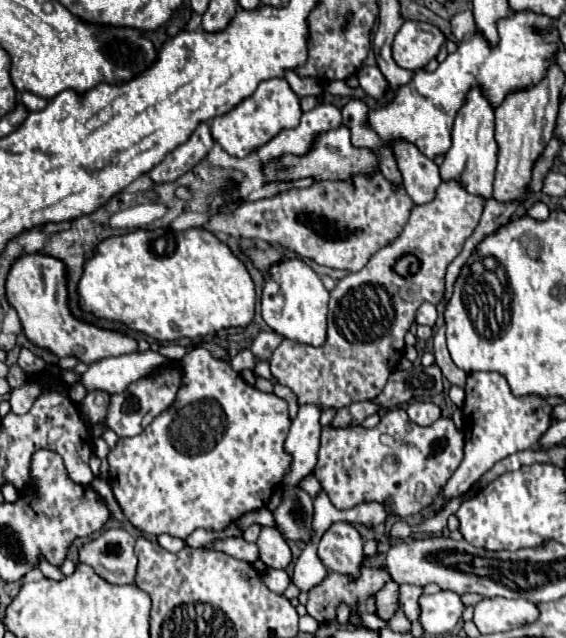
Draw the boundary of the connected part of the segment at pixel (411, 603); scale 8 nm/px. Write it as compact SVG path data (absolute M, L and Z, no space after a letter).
M407 584L399 586L399 606L405 610L409 620L417 620L417 616L419 616L417 600L419 600L421 592L423 592L423 588L419 588L419 586L407 586Z

